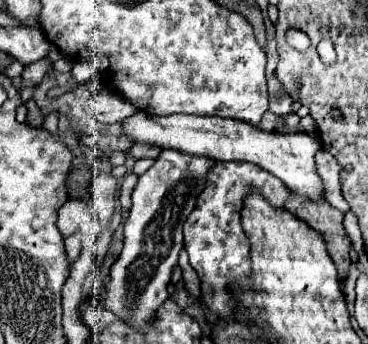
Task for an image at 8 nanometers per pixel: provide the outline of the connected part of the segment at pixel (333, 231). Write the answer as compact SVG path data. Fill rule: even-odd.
M291 194L287 198L285 208L289 212L293 212L295 216L299 216L301 220L309 222L309 226L323 236L327 250L339 270L339 276L341 278L347 276L351 242L343 228L343 212L333 208L325 200L313 202L313 200L309 200L305 196L297 196L297 194Z

